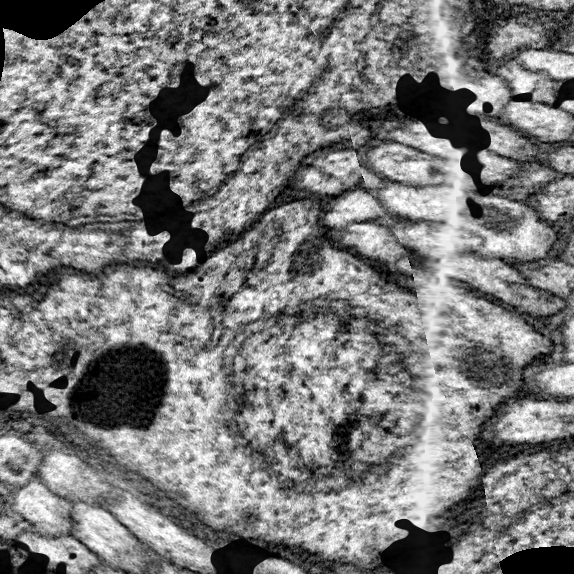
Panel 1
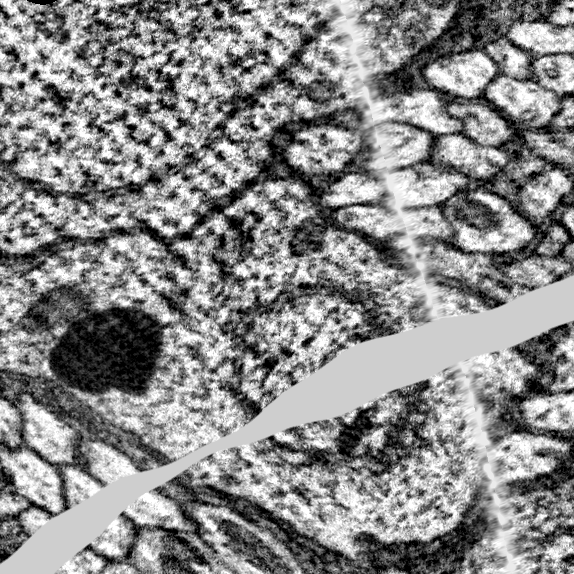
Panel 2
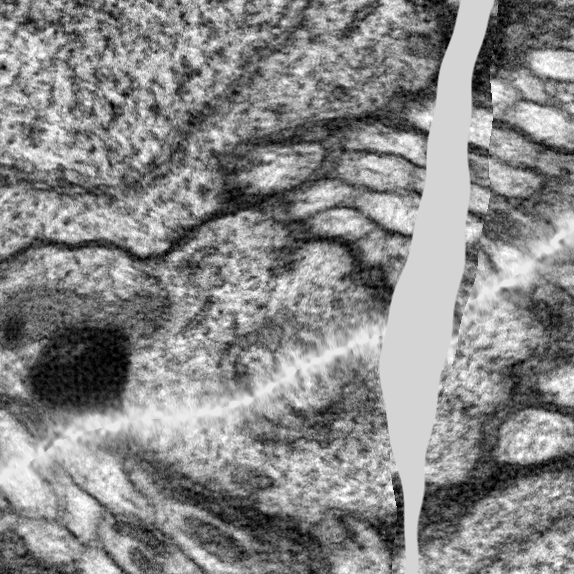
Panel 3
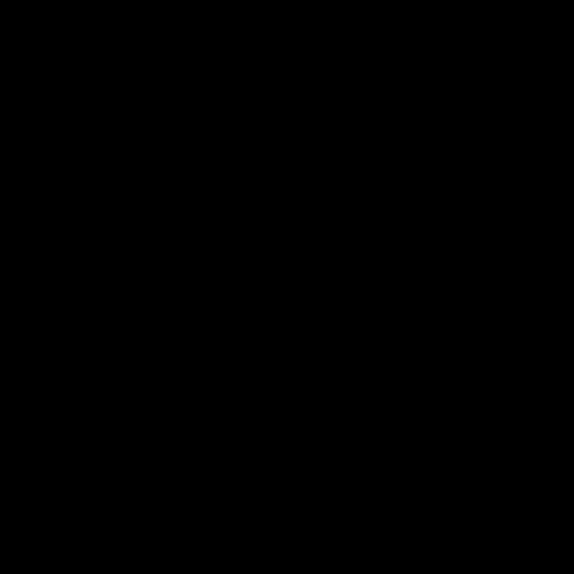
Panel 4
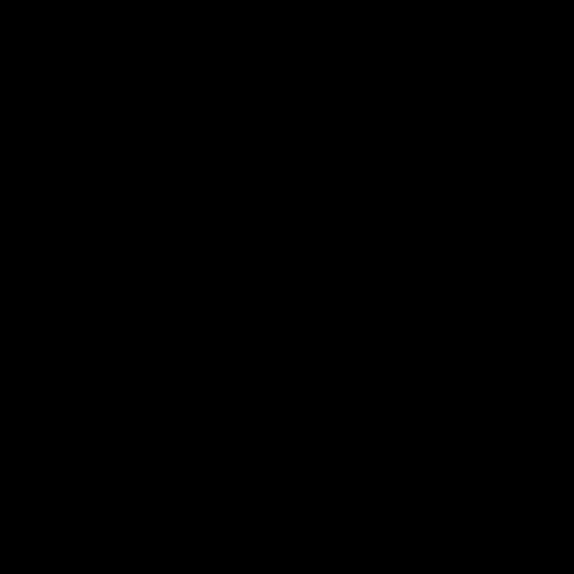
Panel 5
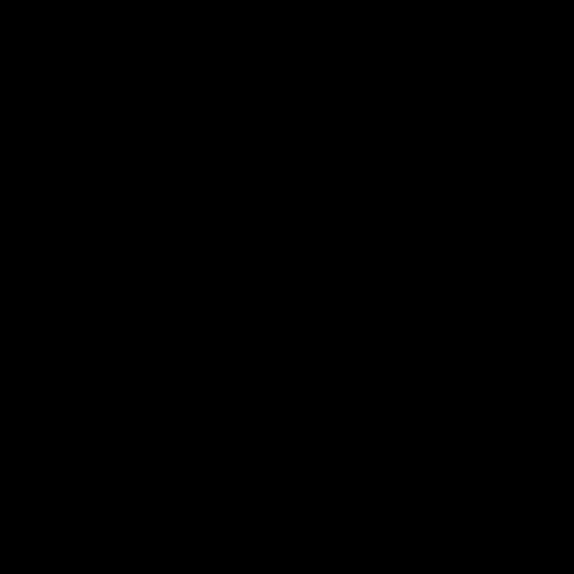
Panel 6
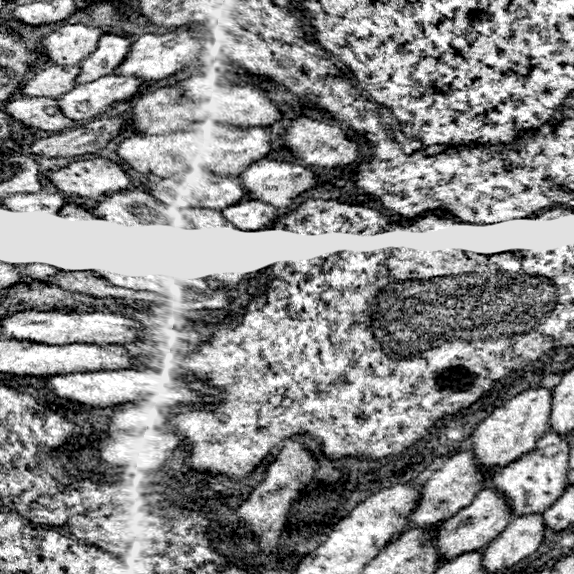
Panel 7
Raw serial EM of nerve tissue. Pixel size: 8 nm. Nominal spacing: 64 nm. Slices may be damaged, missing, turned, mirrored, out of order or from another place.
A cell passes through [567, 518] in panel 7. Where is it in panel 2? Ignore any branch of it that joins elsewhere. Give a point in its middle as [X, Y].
[81, 567]

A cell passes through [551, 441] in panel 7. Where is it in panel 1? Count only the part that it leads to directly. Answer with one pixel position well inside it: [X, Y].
[116, 546]

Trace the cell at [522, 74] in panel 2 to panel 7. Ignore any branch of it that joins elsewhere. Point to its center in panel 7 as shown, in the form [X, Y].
[111, 51]

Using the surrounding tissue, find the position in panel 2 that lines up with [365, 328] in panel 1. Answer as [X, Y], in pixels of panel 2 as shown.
[366, 299]

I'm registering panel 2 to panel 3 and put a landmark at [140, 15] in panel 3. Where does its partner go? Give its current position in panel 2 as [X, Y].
[185, 14]

